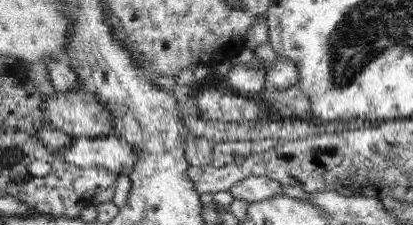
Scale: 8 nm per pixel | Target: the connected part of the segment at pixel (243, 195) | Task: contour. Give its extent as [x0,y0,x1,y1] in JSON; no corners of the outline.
[227,175,281,204]

